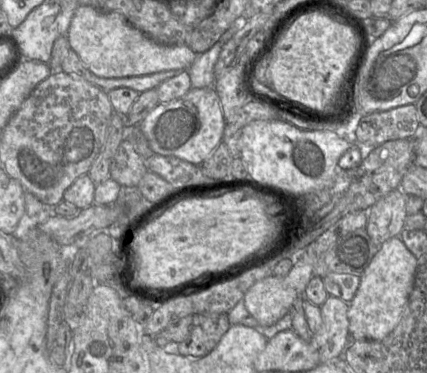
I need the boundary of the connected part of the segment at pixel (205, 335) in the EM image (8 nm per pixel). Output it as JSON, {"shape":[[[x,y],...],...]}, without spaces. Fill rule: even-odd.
{"shape":[[[194,314],[188,337],[178,343],[182,356],[204,357],[230,328],[227,314]]]}

